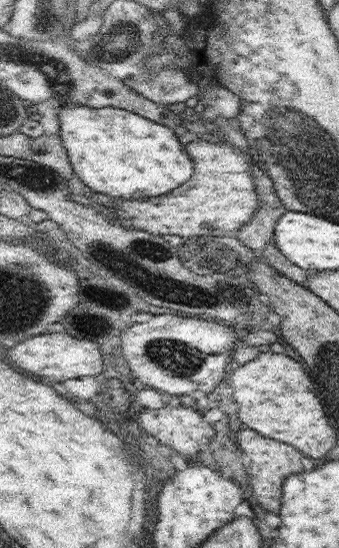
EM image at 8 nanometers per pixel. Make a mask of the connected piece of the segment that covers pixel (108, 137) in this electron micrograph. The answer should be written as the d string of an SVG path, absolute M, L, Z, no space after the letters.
M117 107L59 109L60 138L76 175L93 191L117 199L145 199L189 181L194 163L171 128Z

